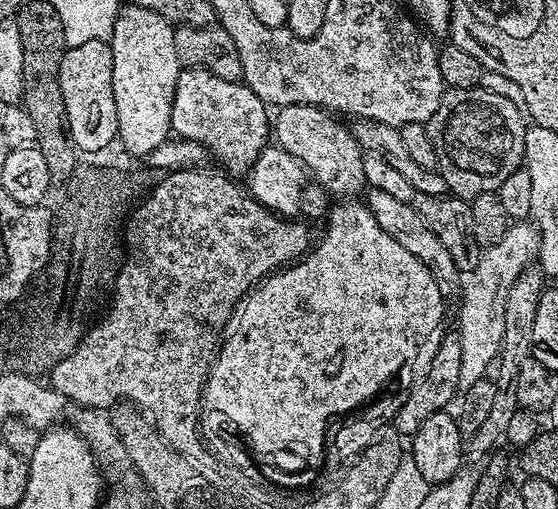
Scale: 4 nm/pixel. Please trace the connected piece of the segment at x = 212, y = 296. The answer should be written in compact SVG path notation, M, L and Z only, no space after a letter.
M196 167L194 169L176 169L174 171L168 172L166 176L164 176L163 180L160 181L159 184L156 185L155 188L152 189L151 192L148 193L147 196L144 197L143 200L135 206L134 209L131 210L128 219L131 224L130 262L127 264L127 267L123 271L123 275L119 279L119 298L116 298L114 309L111 309L110 316L107 317L107 320L103 321L103 325L100 325L98 329L95 329L95 331L91 333L91 336L87 337L87 341L84 341L81 345L79 345L79 351L77 351L77 353L71 352L69 356L65 356L61 362L54 366L49 374L49 381L51 380L50 384L52 385L52 388L55 388L56 391L63 394L63 396L66 398L68 398L70 395L73 395L74 400L77 401L77 403L82 408L109 409L116 403L127 402L134 405L135 408L143 410L144 413L150 416L151 422L155 425L155 431L159 434L160 437L163 438L163 442L166 443L170 449L174 449L175 452L179 454L179 456L187 458L188 461L199 467L204 467L203 465L207 465L210 463L210 461L213 461L212 454L209 452L199 432L199 407L203 399L203 386L207 383L207 375L211 372L212 364L219 352L219 346L223 340L224 332L227 328L227 324L229 323L229 319L231 318L232 313L235 312L236 305L238 305L239 302L242 301L243 298L246 297L247 294L250 293L256 285L260 284L260 282L262 282L264 279L270 277L272 273L282 270L284 267L300 260L300 258L302 258L309 249L309 244L307 245L307 229L302 225L301 222L299 222L299 219L288 219L278 213L272 213L271 210L265 208L263 205L260 205L259 202L251 196L250 192L244 191L242 188L239 190L238 187L235 186L233 182L231 182L234 180L232 180L230 176L224 175L222 172L219 172L220 174L206 173L205 170L206 168Z

